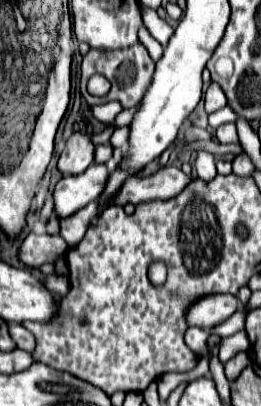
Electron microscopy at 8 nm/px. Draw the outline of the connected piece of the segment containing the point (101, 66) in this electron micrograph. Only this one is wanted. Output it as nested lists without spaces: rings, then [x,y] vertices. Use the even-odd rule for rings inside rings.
[[[137,43],[125,51],[89,51],[83,61],[81,61],[81,81],[79,81],[79,91],[83,95],[83,99],[89,103],[89,105],[101,105],[101,103],[107,103],[107,101],[119,101],[123,109],[131,109],[139,103],[139,97],[143,95],[143,89],[145,85],[149,85],[149,79],[153,77],[153,67],[155,63],[151,61],[151,57],[147,55],[147,49]],[[91,75],[103,75],[107,77],[107,81],[111,83],[111,89],[107,95],[103,97],[95,97],[95,95],[89,95],[87,93],[87,79]]]

